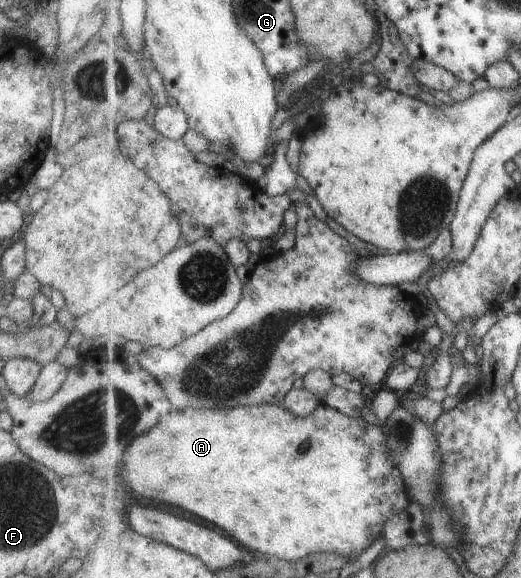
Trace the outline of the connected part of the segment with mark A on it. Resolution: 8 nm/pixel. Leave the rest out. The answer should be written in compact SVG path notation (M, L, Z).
M269 403L214 410L194 408L173 410L170 414L163 416L156 427L148 432L146 438L142 434L134 440L125 454L124 468L120 476L124 478L126 489L132 491L134 498L145 498L146 501L146 496L148 496L152 498L152 501L160 500L160 502L166 502L196 514L201 519L212 522L220 529L227 531L245 550L251 549L261 555L286 561L302 561L314 553L336 553L346 558L353 558L374 544L374 540L380 537L386 520L413 508L405 481L402 480L402 474L390 458L390 448L388 448L383 428L384 426L378 426L378 424L368 424L363 418L348 416L325 404L318 406L315 412L306 417L298 416L292 410Z

